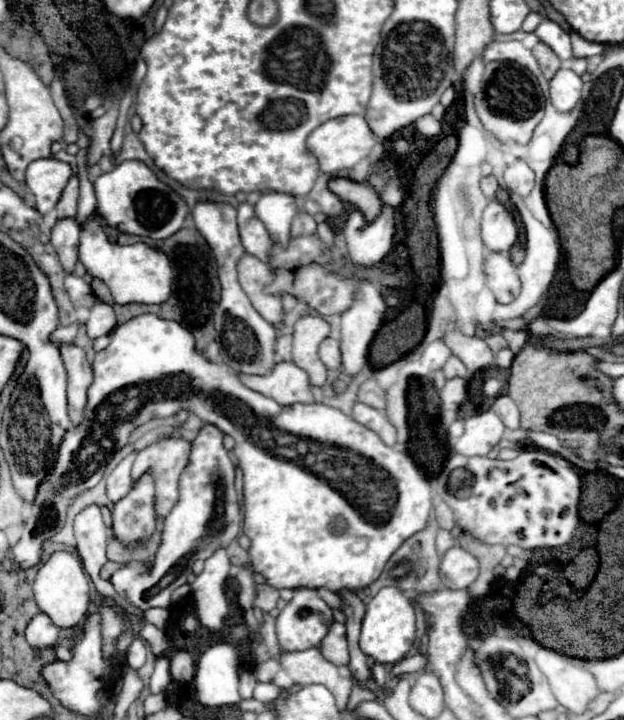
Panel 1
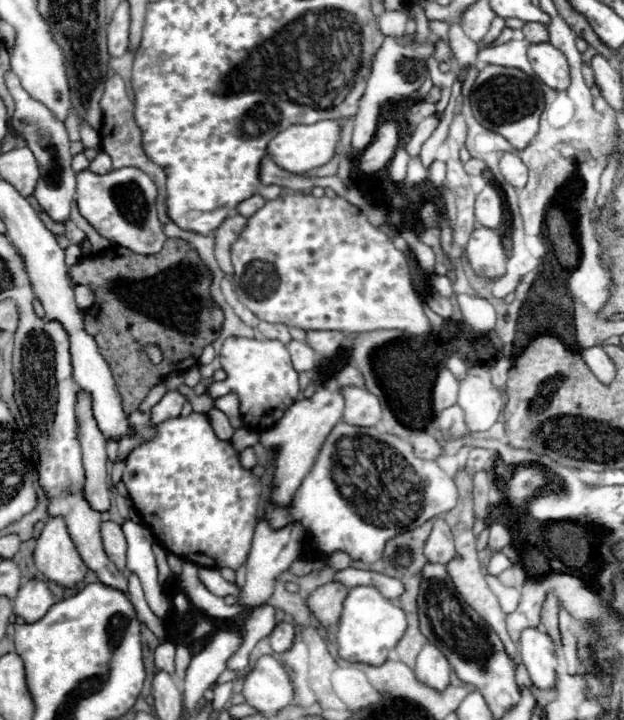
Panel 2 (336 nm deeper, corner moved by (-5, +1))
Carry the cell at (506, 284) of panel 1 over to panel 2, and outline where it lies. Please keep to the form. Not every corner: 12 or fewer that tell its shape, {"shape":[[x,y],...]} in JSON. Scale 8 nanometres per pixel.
{"shape":[[477,227],[465,255],[481,277],[505,273],[507,257],[495,229]]}

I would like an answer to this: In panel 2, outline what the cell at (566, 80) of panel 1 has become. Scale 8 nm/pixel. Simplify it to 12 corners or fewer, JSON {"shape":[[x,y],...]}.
{"shape":[[533,43],[527,57],[551,89],[569,87],[565,55],[549,43]]}

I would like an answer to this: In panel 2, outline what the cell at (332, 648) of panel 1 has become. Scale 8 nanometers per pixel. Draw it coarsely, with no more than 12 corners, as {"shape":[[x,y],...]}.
{"shape":[[317,587],[307,605],[323,627],[337,625],[349,589]]}

